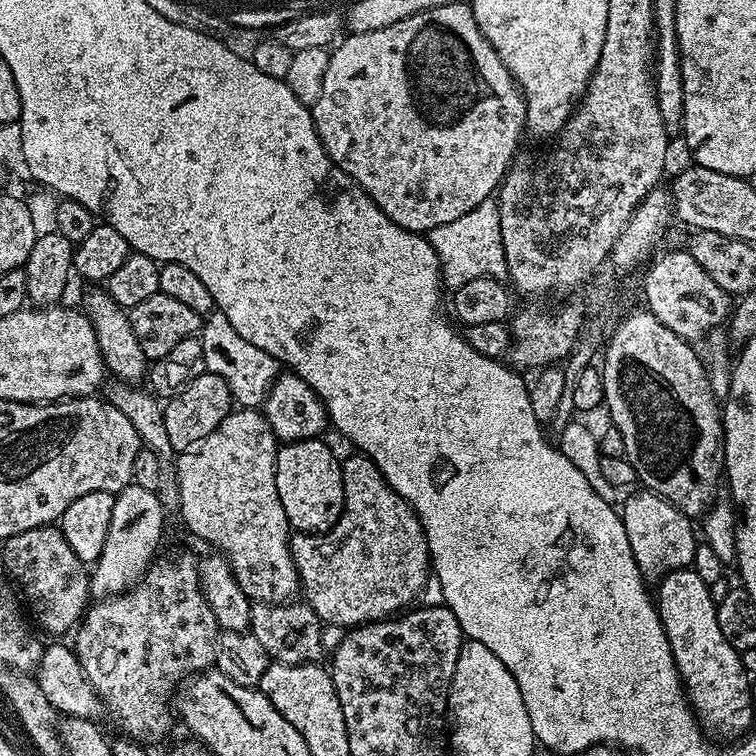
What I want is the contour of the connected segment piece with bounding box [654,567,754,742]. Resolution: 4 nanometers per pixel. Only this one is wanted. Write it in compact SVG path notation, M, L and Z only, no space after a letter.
M687 567L666 574L657 588L660 589L657 592L655 589L654 600L660 621L664 623L680 681L684 683L684 692L700 727L720 742L743 737L753 727L754 701L750 698L753 685L748 681L750 674L742 666L740 653L726 640L718 626L717 604L710 602L708 584Z

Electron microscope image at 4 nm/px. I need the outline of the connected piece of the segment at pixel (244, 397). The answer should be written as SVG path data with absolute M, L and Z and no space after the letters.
M218 310L210 312L203 321L200 331L202 342L203 362L205 371L218 374L225 379L230 387L233 401L239 407L255 408L261 407L280 372L279 361L268 354L266 350L260 350L243 338L242 334L230 325L226 314Z

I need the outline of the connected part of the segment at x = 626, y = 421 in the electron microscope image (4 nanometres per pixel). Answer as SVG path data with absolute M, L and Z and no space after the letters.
M641 310L641 312L630 313L613 330L612 336L610 332L602 355L604 355L604 364L602 363L602 371L604 374L604 404L606 405L606 409L608 408L608 420L622 434L625 443L625 457L634 466L637 481L647 491L657 492L663 500L670 501L682 515L689 518L703 517L704 513L718 499L718 493L716 491L719 490L720 484L722 488L722 477L725 475L726 469L724 466L724 421L722 419L722 408L715 394L710 390L710 382L708 381L704 364L700 361L699 351L689 341L683 340L678 334L674 334L674 331L670 330L669 327L658 322L658 318L650 311Z

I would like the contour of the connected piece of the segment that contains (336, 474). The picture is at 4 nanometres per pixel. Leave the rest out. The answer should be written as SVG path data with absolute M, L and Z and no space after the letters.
M323 439L289 440L281 443L276 450L276 485L278 498L282 498L282 510L286 510L289 525L300 534L329 532L344 513L344 487L342 486L341 461L336 460L332 448L323 444Z

